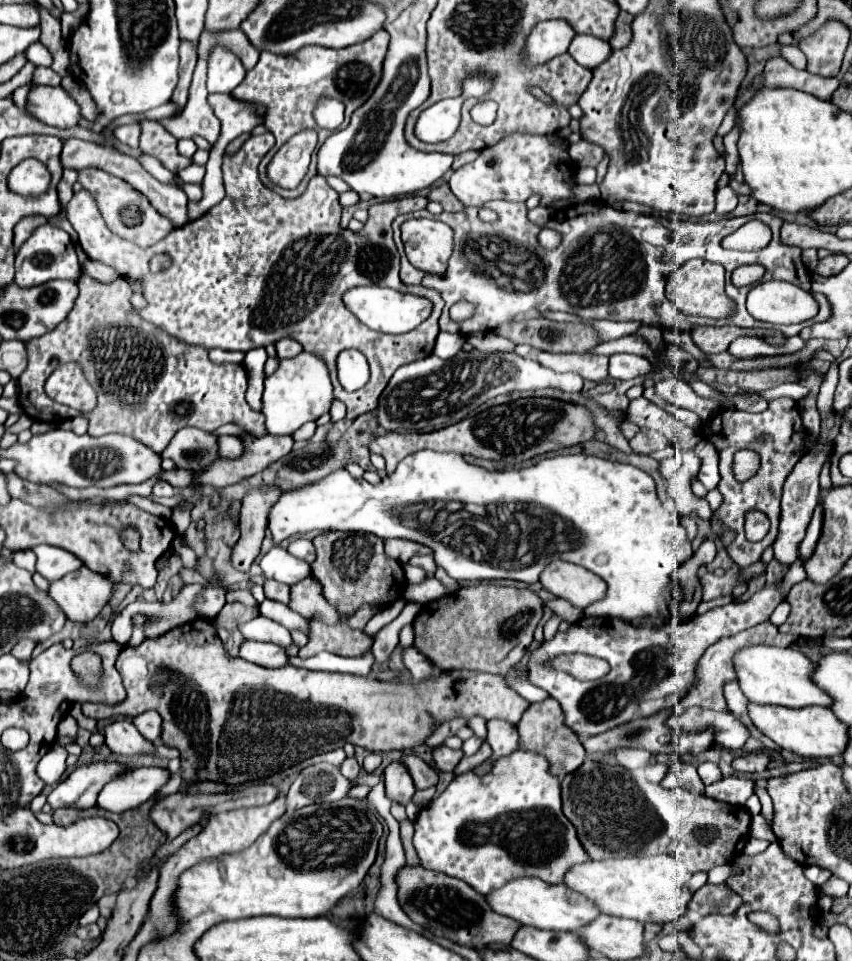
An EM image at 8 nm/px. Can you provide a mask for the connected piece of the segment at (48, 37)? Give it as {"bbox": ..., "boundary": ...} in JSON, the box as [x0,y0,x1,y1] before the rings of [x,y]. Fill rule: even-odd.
{"bbox":[38,8,70,76],"boundary":[[[38,8],[40,10],[40,14],[42,14],[42,24],[40,24],[40,28],[42,28],[42,34],[40,34],[40,42],[52,52],[52,56],[54,56],[54,64],[52,64],[52,70],[56,72],[56,74],[60,74],[60,76],[68,76],[70,72],[68,72],[68,44],[66,44],[66,40],[62,38],[62,34],[60,34],[60,24],[58,24],[58,20],[54,18],[50,18],[50,14],[48,14],[48,10],[46,8]]]}

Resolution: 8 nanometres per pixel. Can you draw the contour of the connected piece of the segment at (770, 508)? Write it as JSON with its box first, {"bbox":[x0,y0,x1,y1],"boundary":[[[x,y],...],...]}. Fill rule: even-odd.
{"bbox":[702,396,806,568],"boundary":[[[786,396],[770,400],[768,408],[760,414],[750,414],[750,412],[740,412],[740,410],[720,410],[714,418],[702,424],[702,436],[714,444],[718,458],[720,458],[720,482],[716,488],[722,494],[722,504],[718,510],[712,512],[710,528],[712,528],[714,538],[720,538],[722,530],[728,530],[728,528],[736,532],[736,538],[726,546],[726,552],[734,564],[742,568],[750,566],[760,560],[762,552],[768,546],[774,544],[776,534],[778,534],[778,522],[780,522],[782,484],[792,472],[792,466],[802,458],[804,434],[806,430],[804,430],[800,412],[796,408],[796,402]],[[742,448],[758,452],[762,464],[754,478],[738,484],[732,474],[732,460],[734,460],[734,454]],[[748,510],[760,510],[770,520],[770,532],[766,534],[766,538],[760,542],[752,542],[752,544],[744,536],[744,514]]]}

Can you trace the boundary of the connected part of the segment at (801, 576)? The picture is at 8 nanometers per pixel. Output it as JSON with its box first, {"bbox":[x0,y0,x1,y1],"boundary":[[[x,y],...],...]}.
{"bbox":[782,558,806,596],"boundary":[[[798,558],[798,560],[788,568],[788,572],[786,572],[786,580],[784,580],[784,584],[782,584],[784,596],[788,596],[792,584],[802,582],[802,580],[806,580],[806,570],[804,570],[804,562]]]}

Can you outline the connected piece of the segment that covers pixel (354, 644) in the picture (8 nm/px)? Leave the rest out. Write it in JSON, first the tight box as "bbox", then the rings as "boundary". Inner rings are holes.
{"bbox":[298,622,372,658],"boundary":[[[310,622],[310,640],[298,652],[300,658],[314,656],[322,650],[340,656],[362,656],[372,646],[372,638],[362,630],[352,630],[346,624],[328,626],[322,622]]]}

